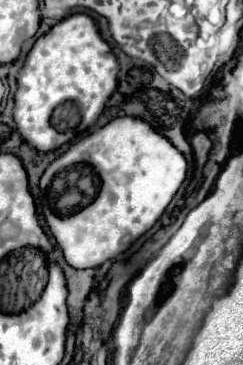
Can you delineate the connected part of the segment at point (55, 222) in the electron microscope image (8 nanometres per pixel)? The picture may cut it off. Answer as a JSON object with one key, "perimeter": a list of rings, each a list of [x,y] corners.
{"perimeter":[[[120,115],[108,121],[104,127],[72,143],[64,155],[60,155],[52,165],[48,165],[40,179],[40,191],[44,199],[42,213],[64,253],[64,259],[72,267],[98,267],[124,253],[140,235],[144,235],[160,219],[174,193],[186,179],[186,173],[186,157],[166,137],[156,133],[146,121],[138,117]]]}

